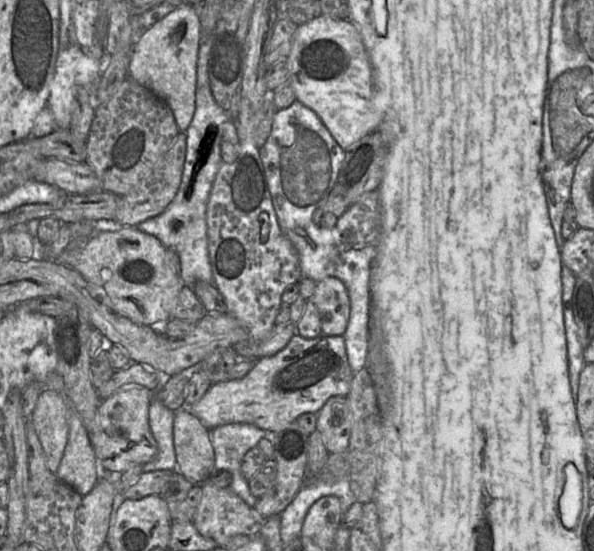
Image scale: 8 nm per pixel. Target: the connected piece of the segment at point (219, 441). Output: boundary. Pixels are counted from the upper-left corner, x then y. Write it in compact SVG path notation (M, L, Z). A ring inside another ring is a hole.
M230 423L210 429L210 440L214 449L214 468L216 472L228 471L232 475L229 488L250 507L258 499L249 489L249 481L241 474L244 455L257 447L262 438L267 438L274 445L273 431L263 430L246 423Z

